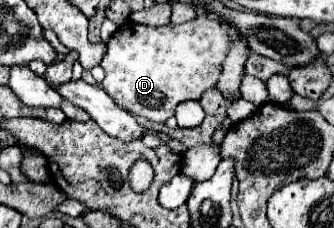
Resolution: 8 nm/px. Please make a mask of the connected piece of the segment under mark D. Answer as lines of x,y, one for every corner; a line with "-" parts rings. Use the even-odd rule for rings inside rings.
196,17
174,27
148,27
130,21
106,43
106,55
100,63
106,71
102,89
118,107
132,115
164,123
174,115
178,103
200,99
204,91
216,87
220,63
228,49
230,41
222,25
206,17

